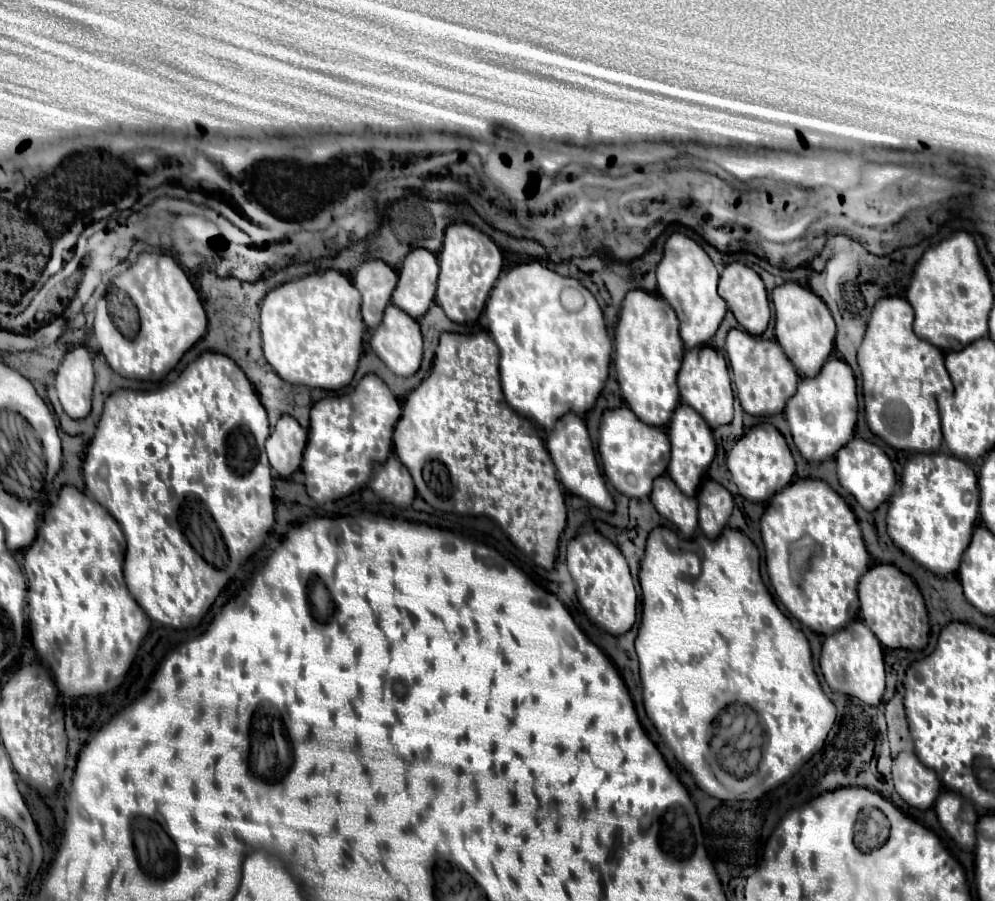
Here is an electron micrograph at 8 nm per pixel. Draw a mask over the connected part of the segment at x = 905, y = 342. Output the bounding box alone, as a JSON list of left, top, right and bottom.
[857,297,951,451]

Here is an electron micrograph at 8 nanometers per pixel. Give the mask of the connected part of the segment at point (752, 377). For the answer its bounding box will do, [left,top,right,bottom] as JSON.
[727,329,799,415]

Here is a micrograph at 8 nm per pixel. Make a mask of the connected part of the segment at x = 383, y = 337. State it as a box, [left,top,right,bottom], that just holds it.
[371,305,423,375]

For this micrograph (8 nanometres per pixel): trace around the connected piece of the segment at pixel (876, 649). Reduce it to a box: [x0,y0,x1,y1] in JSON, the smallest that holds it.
[819,621,885,705]

